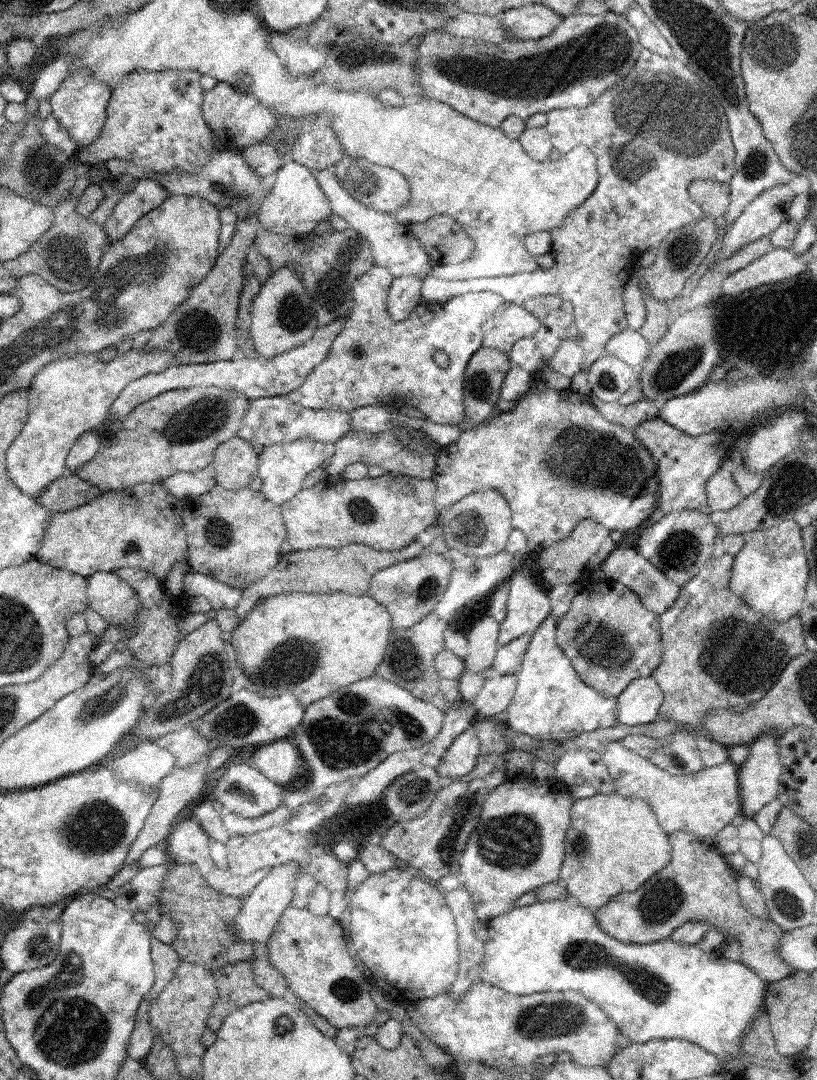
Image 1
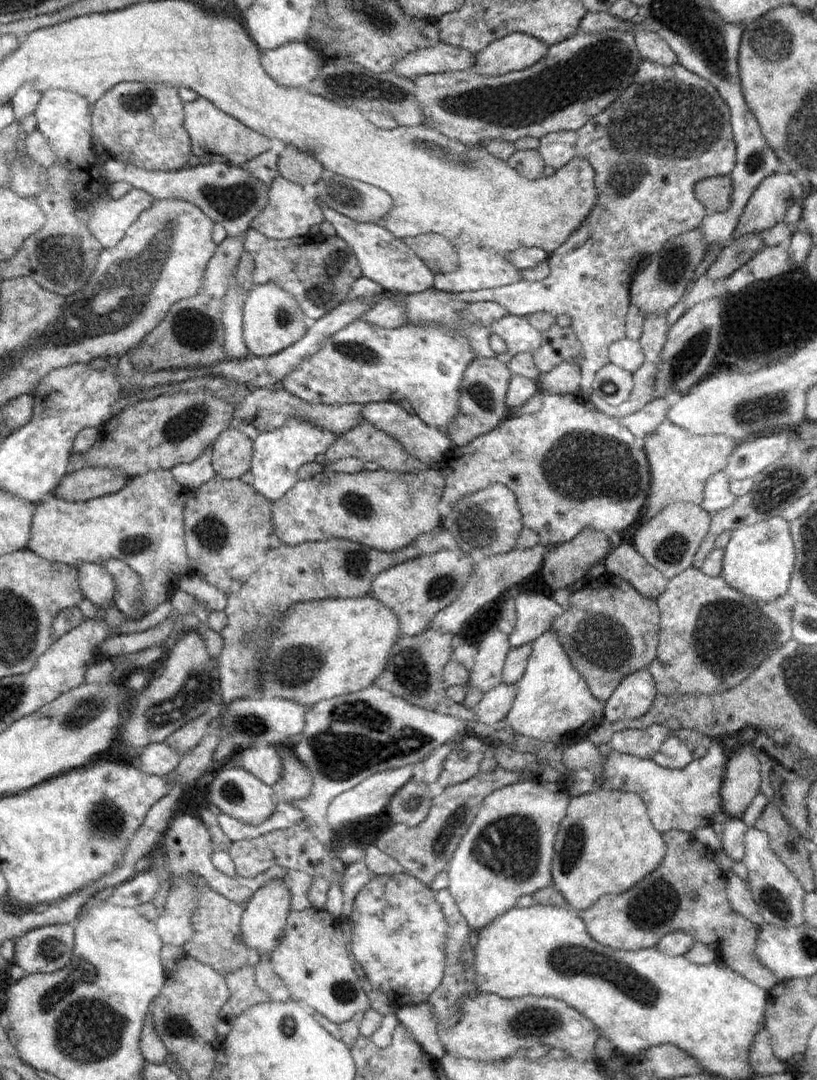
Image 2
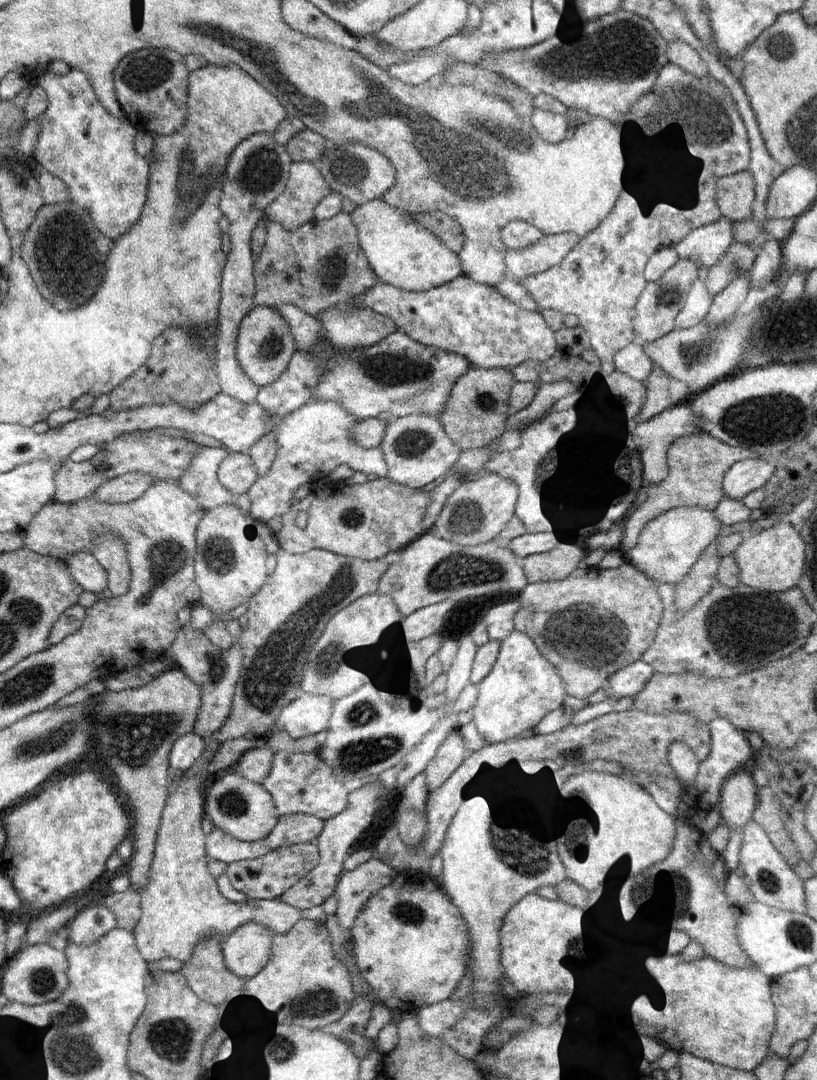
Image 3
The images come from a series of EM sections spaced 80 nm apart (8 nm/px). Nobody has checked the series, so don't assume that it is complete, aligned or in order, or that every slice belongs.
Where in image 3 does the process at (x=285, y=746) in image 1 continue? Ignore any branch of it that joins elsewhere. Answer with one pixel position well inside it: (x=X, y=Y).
(x=254, y=766)

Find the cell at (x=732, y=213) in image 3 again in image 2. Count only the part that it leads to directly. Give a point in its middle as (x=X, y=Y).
(x=715, y=193)

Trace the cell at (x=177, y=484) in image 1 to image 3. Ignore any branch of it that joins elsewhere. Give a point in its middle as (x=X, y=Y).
(x=202, y=482)

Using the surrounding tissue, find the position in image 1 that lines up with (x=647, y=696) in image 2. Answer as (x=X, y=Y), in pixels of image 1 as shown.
(x=653, y=704)

